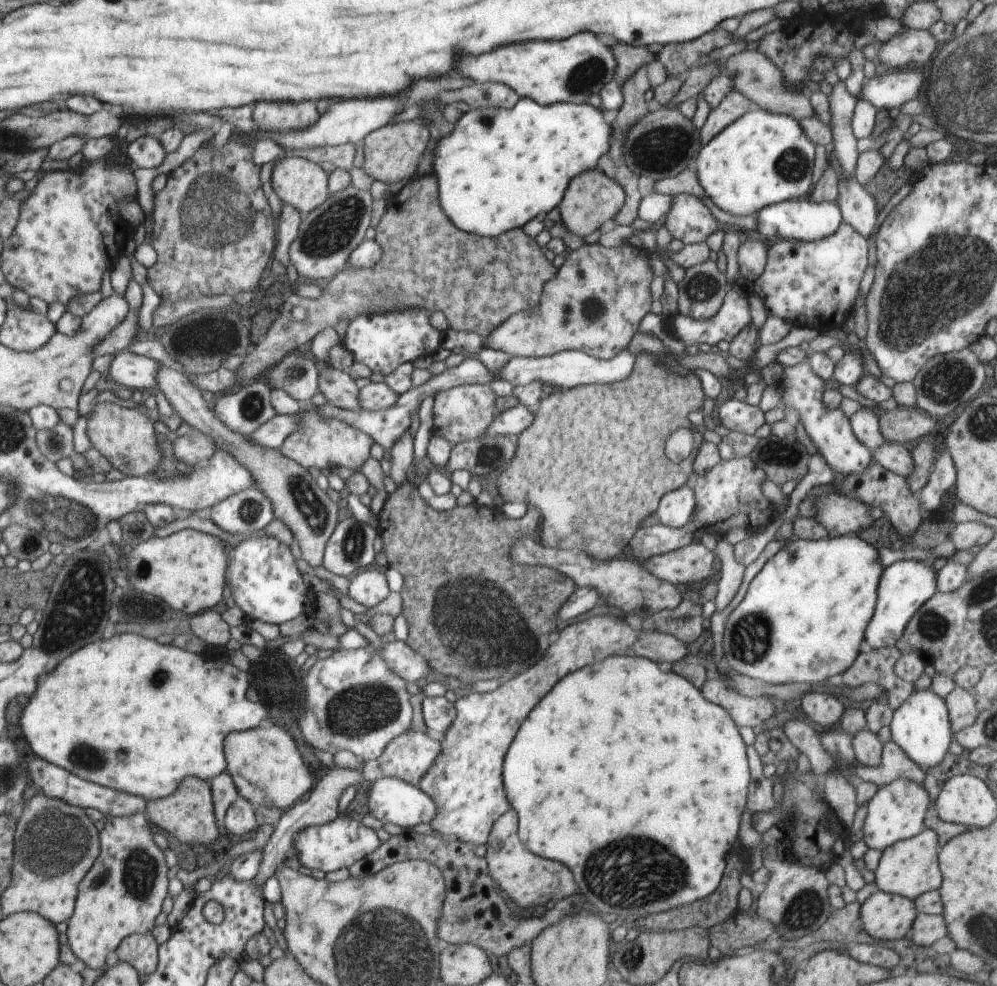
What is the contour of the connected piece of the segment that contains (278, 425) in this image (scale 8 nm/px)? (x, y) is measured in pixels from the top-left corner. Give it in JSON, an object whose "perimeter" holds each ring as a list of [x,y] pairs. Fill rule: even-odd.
{"perimeter":[[[298,413],[295,415],[274,415],[272,420],[263,424],[248,437],[257,445],[271,449],[280,449],[286,438],[296,431],[298,427]]]}

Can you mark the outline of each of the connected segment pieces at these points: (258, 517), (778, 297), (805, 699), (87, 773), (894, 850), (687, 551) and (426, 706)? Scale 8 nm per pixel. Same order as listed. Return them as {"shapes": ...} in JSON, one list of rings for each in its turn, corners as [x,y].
{"shapes":[[[[258,488],[244,489],[210,508],[211,520],[230,534],[258,533],[274,520],[270,501]]],[[[844,222],[832,236],[817,241],[805,243],[786,239],[767,250],[764,272],[753,282],[753,289],[762,298],[768,317],[780,317],[794,327],[808,327],[823,334],[838,332],[850,316],[859,294],[860,280],[868,267],[868,254],[868,237]]],[[[815,688],[800,698],[800,704],[804,714],[820,726],[836,727],[845,711],[836,694],[825,693]]],[[[136,633],[130,634],[120,634],[120,636],[114,636],[114,638],[110,639],[102,639],[98,640],[98,642],[93,642],[85,645],[80,650],[74,652],[73,655],[70,655],[60,666],[56,667],[54,672],[49,673],[48,675],[44,675],[41,678],[41,683],[37,684],[37,691],[29,698],[29,703],[21,713],[20,726],[22,726],[22,732],[24,732],[24,738],[28,740],[28,744],[30,744],[30,748],[34,751],[34,754],[37,754],[38,757],[48,761],[52,764],[58,764],[60,768],[66,769],[71,773],[74,773],[77,777],[80,777],[82,780],[87,780],[93,782],[94,784],[102,785],[103,787],[108,787],[111,789],[116,789],[117,791],[124,791],[136,796],[141,796],[147,802],[152,799],[163,799],[164,797],[173,795],[174,792],[177,791],[177,788],[181,786],[182,782],[186,780],[186,778],[190,777],[198,777],[202,780],[210,780],[210,778],[214,779],[218,775],[221,775],[224,770],[226,770],[226,760],[224,760],[224,752],[222,752],[222,742],[226,736],[230,733],[238,732],[238,731],[247,731],[248,729],[255,729],[256,727],[266,723],[264,722],[264,718],[268,718],[268,714],[266,714],[266,708],[262,706],[262,704],[254,704],[254,702],[250,702],[248,698],[246,698],[246,690],[248,690],[248,678],[246,678],[246,674],[244,671],[239,670],[237,667],[232,665],[230,662],[226,661],[223,658],[202,658],[200,653],[191,652],[184,648],[179,648],[174,645],[162,644],[161,641],[157,641],[156,639],[148,639]]],[[[928,828],[915,837],[891,844],[878,852],[878,864],[874,868],[877,887],[880,891],[899,894],[913,901],[925,892],[938,891],[943,879],[938,860],[939,850],[939,836],[935,830]]],[[[700,542],[686,545],[685,547],[663,555],[656,555],[647,561],[636,562],[648,569],[648,572],[660,578],[660,580],[672,583],[673,585],[690,584],[691,587],[694,587],[698,582],[706,580],[708,576],[713,574],[712,568],[714,568],[715,557],[716,554],[708,550]]],[[[426,697],[421,702],[421,711],[427,728],[434,732],[448,731],[454,722],[456,714],[455,703],[451,703],[446,697]]]]}

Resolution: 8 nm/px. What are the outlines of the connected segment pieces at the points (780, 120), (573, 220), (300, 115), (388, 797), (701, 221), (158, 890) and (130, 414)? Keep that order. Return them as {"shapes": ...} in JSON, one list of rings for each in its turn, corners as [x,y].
{"shapes":[[[[753,107],[699,150],[694,160],[698,182],[720,210],[754,216],[767,206],[800,198],[812,186],[815,144],[794,117]]],[[[600,168],[589,170],[575,176],[567,186],[564,198],[559,204],[561,221],[572,234],[584,238],[598,229],[609,227],[624,201],[624,189],[616,180],[606,176]]],[[[258,101],[253,112],[256,127],[266,133],[302,131],[316,124],[319,117],[314,101]]],[[[394,777],[378,779],[369,795],[368,812],[381,820],[383,824],[391,822],[401,826],[403,830],[414,829],[418,825],[428,825],[437,813],[436,803],[425,792],[422,792],[422,789]]],[[[688,193],[676,196],[660,224],[666,226],[673,238],[685,245],[706,241],[721,224],[699,198]]],[[[142,814],[110,817],[102,830],[102,860],[82,884],[78,912],[68,920],[67,944],[90,968],[102,968],[106,954],[116,950],[130,934],[152,930],[166,900],[168,866],[162,850],[152,840],[148,820]]],[[[109,402],[93,406],[92,416],[87,422],[87,435],[92,446],[122,474],[127,477],[146,477],[145,474],[151,474],[154,477],[162,453],[156,442],[152,422],[138,410]]]]}

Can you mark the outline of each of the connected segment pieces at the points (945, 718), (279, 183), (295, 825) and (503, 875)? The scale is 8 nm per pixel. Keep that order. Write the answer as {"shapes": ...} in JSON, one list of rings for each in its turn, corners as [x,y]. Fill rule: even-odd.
{"shapes":[[[[931,688],[912,691],[911,695],[893,712],[889,727],[891,740],[902,748],[910,760],[922,768],[940,764],[953,740],[947,704]]],[[[301,157],[277,160],[272,186],[284,205],[292,205],[302,215],[324,204],[330,194],[329,175],[320,165]]],[[[362,766],[360,769],[331,767],[329,772],[316,784],[316,788],[310,792],[308,800],[302,799],[296,802],[294,806],[284,811],[279,819],[277,826],[271,839],[263,848],[262,864],[260,865],[259,873],[255,876],[253,881],[263,890],[263,884],[270,875],[274,875],[279,865],[287,860],[285,857],[295,846],[297,834],[305,828],[317,827],[318,825],[325,825],[333,821],[340,812],[338,810],[338,803],[342,792],[348,787],[354,787],[364,780]]],[[[510,809],[496,820],[485,844],[487,848],[485,859],[489,865],[489,873],[514,904],[523,910],[525,907],[544,905],[550,900],[557,902],[576,894],[578,886],[570,870],[558,861],[531,853],[520,840],[518,829],[518,815],[514,809]]]]}

